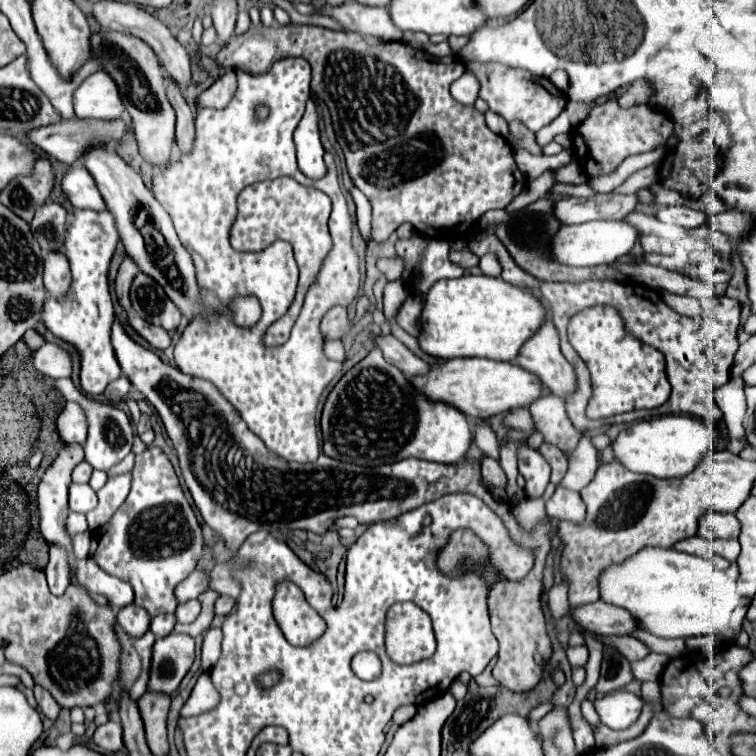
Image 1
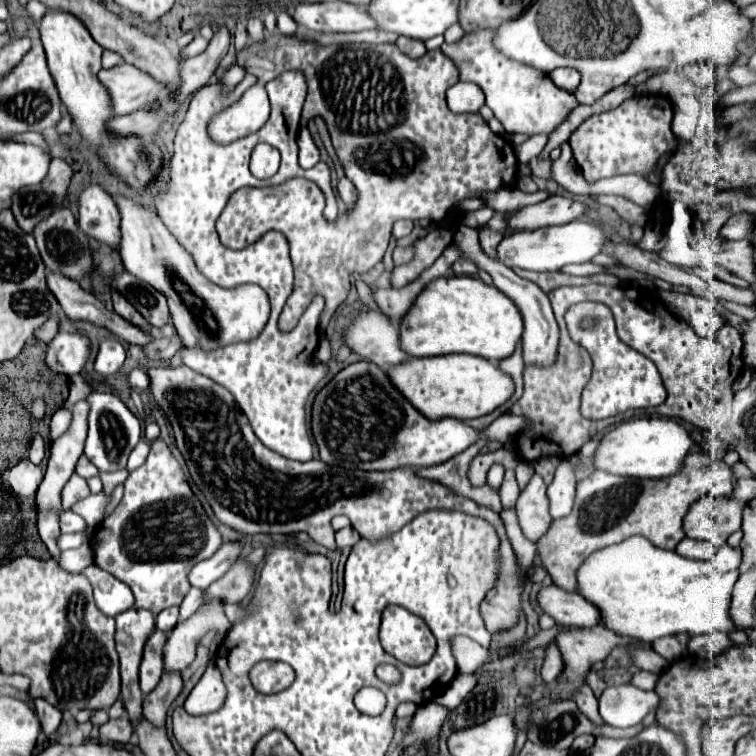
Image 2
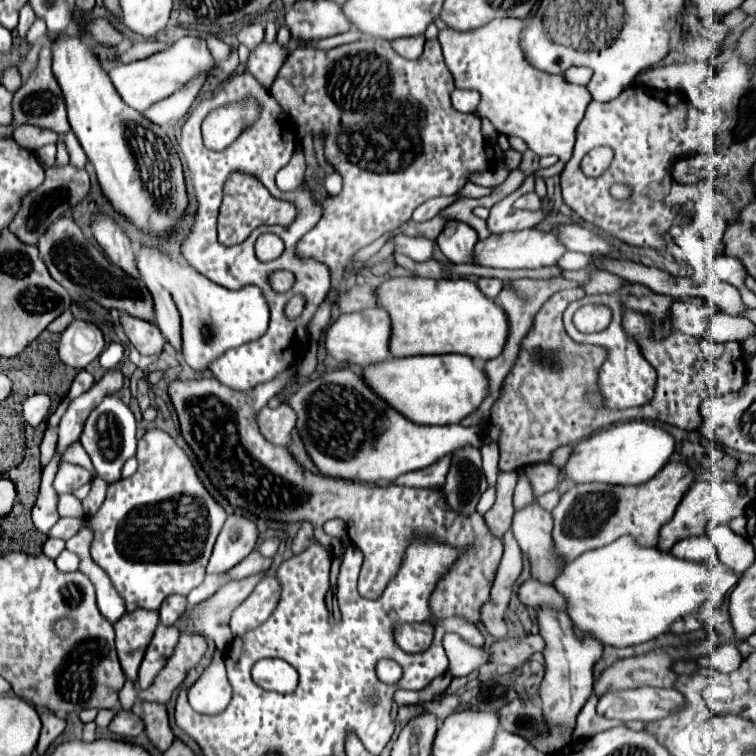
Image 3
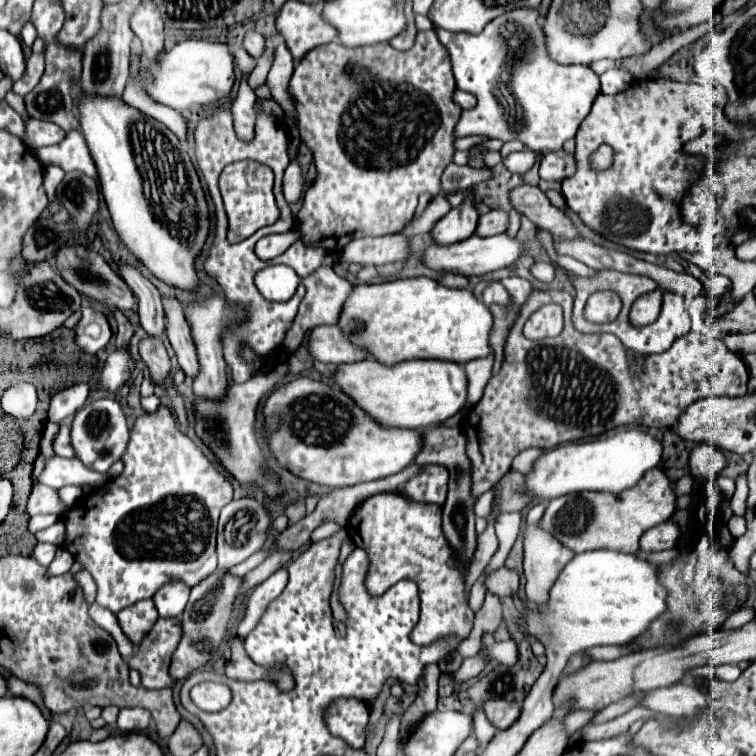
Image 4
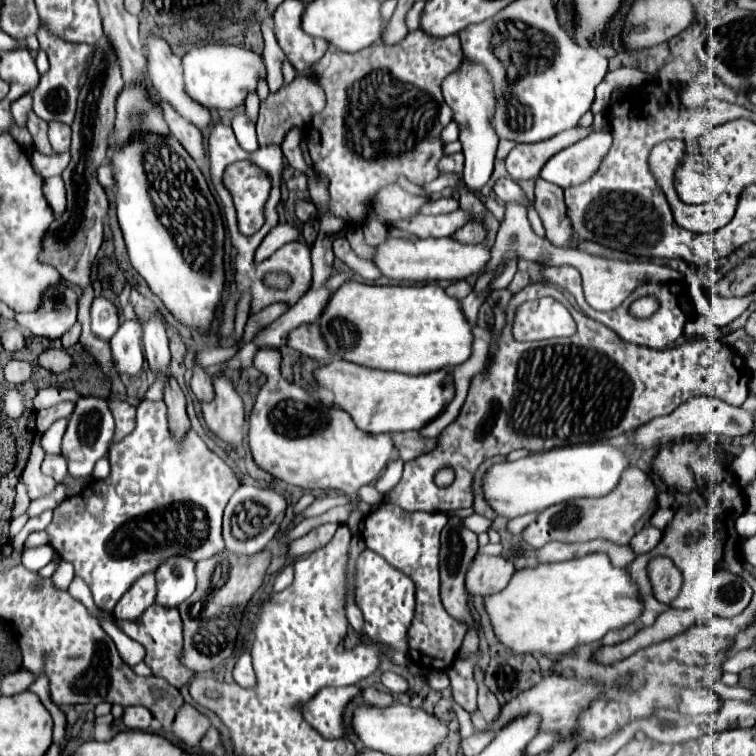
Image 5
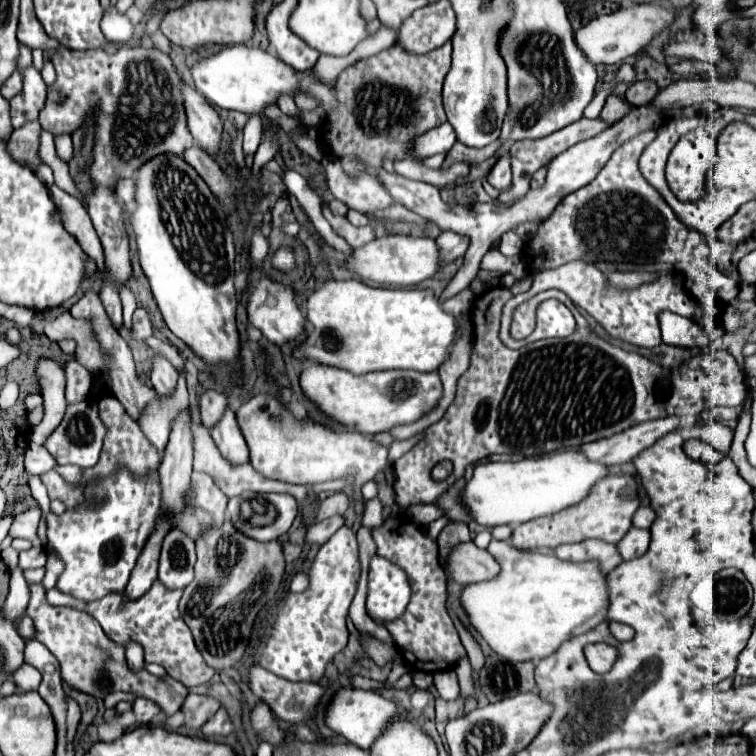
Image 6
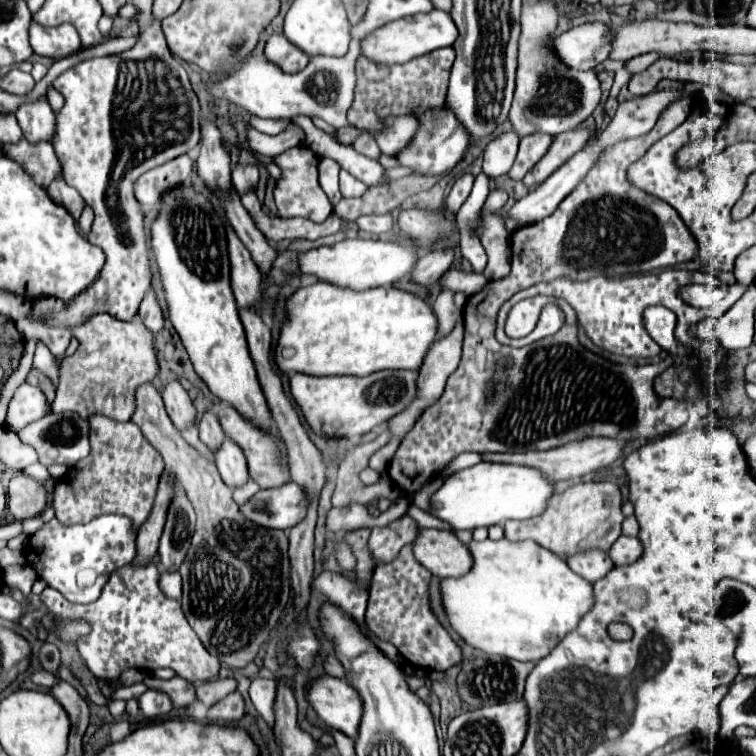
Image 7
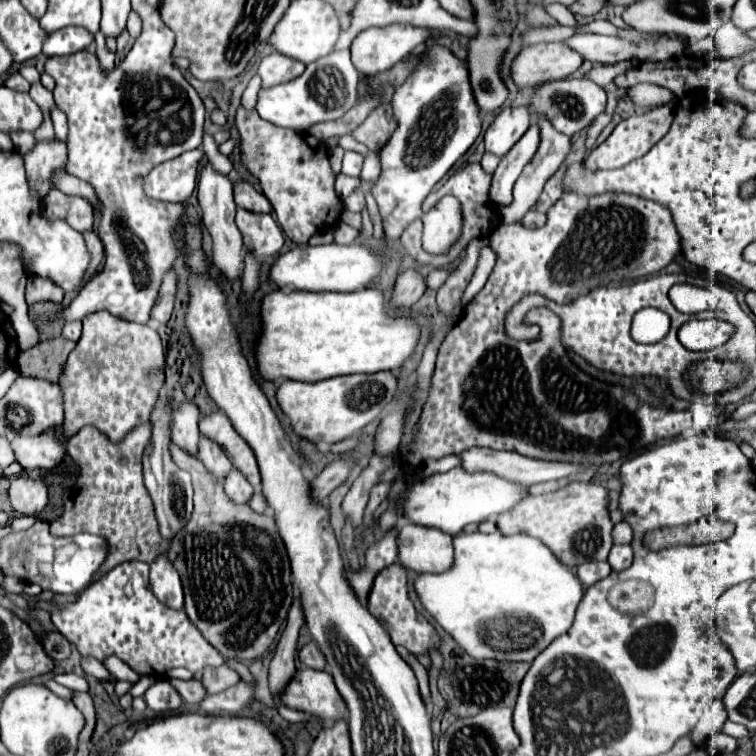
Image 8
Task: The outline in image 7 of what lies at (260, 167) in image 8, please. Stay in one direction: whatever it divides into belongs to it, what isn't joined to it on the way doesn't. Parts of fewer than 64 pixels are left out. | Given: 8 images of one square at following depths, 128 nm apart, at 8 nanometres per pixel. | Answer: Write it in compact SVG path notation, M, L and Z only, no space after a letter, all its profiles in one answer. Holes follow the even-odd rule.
M294 146L286 152L282 152L280 156L276 156L274 162L284 172L282 180L278 180L276 190L274 190L274 200L276 200L280 216L282 218L302 216L302 218L308 218L316 224L324 222L328 218L328 214L332 212L332 204L330 204L328 196L324 194L324 190L318 184L318 168L316 168L318 166L318 156L306 146Z

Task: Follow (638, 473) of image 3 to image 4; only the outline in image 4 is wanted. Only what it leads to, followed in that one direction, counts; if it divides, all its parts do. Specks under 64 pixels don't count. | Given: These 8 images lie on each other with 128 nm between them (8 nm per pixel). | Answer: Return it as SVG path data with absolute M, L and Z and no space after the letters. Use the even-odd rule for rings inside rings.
M614 428L608 430L604 434L600 434L595 440L585 442L570 442L558 448L552 448L550 452L546 452L534 466L534 470L530 474L526 474L526 488L532 496L536 498L544 498L544 500L552 500L564 494L572 494L572 492L584 492L584 490L598 490L598 492L622 492L626 488L636 486L636 482L642 480L644 472L652 470L658 466L662 458L662 444L650 436L644 430L638 428Z

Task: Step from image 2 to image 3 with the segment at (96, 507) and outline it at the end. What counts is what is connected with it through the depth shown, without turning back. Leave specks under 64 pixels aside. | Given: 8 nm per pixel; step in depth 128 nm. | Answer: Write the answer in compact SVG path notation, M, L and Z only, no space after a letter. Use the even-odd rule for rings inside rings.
M72 494L58 496L58 512L60 516L84 516L82 502Z

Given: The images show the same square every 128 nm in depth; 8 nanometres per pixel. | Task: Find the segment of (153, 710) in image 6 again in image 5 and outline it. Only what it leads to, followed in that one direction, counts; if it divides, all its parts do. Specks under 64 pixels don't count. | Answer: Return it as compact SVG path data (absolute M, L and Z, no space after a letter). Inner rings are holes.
M128 706L124 708L122 720L130 730L148 730L152 724L152 714L144 706Z

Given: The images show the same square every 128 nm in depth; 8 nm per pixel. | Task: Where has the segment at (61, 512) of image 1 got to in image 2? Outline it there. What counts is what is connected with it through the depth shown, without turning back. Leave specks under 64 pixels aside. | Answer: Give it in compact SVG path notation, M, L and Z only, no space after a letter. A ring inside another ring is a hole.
M84 400L76 402L74 408L72 408L72 426L70 430L60 436L58 440L52 442L50 446L50 458L48 458L48 468L46 468L46 474L44 474L44 480L36 492L36 506L38 506L38 512L42 514L48 514L48 512L60 512L62 506L60 506L60 492L64 488L64 484L70 480L70 476L74 474L74 468L76 468L76 462L78 458L84 454L84 442L86 442L86 414L88 414L88 404Z

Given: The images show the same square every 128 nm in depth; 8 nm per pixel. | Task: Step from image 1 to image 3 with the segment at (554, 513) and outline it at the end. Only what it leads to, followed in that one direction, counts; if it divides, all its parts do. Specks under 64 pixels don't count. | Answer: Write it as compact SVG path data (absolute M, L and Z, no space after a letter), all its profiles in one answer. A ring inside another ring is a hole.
M554 488L552 492L546 492L544 496L540 496L538 498L538 504L542 506L542 508L546 508L548 512L552 512L552 508L556 508L556 502L560 502L560 488Z

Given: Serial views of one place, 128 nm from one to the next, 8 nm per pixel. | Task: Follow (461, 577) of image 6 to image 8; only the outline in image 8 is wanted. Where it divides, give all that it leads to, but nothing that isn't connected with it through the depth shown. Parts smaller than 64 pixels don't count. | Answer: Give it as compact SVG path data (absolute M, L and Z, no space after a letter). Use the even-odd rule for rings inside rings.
M404 524L398 534L398 562L420 574L440 574L452 568L452 536L438 528Z

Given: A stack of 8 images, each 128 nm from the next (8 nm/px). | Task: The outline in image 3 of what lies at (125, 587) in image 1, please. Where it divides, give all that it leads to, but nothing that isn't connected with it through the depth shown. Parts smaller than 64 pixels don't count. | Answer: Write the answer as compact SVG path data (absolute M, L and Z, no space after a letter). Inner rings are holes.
M82 558L80 562L80 572L84 572L90 582L96 588L96 600L98 600L98 608L100 612L114 624L118 618L122 618L126 614L126 604L124 598L116 592L116 588L112 588L112 580L108 580L108 574L92 560L92 558Z

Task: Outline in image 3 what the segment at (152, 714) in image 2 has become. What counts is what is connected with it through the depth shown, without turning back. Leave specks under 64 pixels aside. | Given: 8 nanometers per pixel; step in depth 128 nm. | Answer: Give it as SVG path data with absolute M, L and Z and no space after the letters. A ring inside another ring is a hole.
M182 634L172 658L164 666L164 670L156 676L154 684L138 694L140 700L144 702L158 702L166 704L172 696L172 692L184 682L186 674L190 668L198 664L198 660L206 652L206 638L204 636L190 636Z

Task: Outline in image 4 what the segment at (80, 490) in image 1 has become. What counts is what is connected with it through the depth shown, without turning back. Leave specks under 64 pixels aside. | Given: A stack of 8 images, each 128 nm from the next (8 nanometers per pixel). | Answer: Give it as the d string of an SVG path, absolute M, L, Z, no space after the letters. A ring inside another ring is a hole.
M48 458L46 468L40 476L40 482L50 486L50 488L62 488L62 486L84 486L90 484L94 488L100 488L100 484L106 484L108 476L100 474L100 472L92 472L92 468L84 468L84 464L80 464L80 460L72 458Z

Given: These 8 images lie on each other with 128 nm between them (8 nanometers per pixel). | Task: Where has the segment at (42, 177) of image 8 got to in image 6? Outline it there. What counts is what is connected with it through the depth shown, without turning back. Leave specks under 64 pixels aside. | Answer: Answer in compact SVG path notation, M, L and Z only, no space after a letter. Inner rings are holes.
M34 66L18 68L22 76L22 90L10 100L10 118L12 126L20 128L26 120L38 118L40 108L46 100L46 82Z

